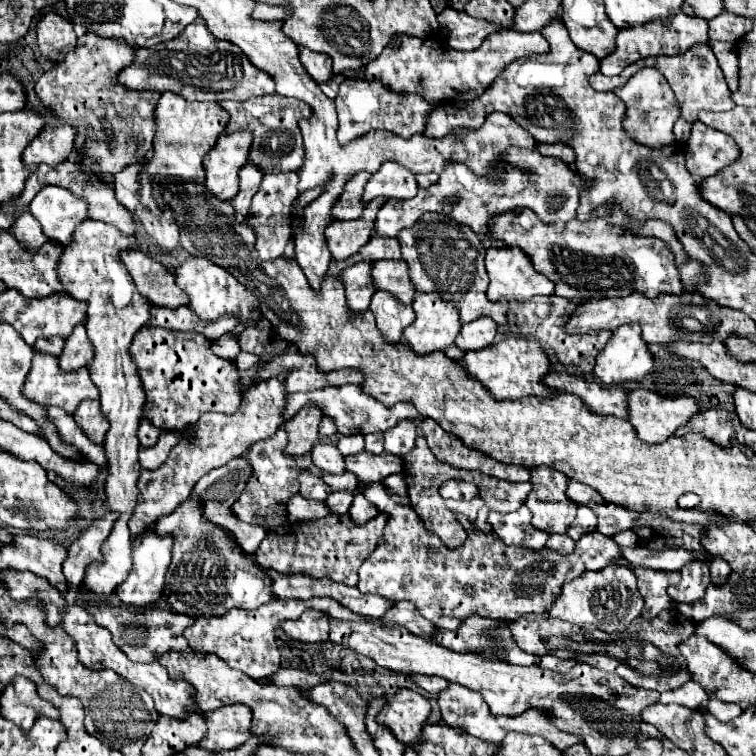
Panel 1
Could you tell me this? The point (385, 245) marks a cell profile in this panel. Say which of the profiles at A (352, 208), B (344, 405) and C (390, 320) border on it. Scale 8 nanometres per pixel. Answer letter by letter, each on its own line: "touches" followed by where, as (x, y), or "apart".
A: apart
B: apart
C: apart

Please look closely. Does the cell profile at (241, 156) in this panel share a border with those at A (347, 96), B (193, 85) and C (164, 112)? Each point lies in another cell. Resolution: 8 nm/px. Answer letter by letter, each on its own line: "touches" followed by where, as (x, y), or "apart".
A: apart
B: apart
C: touches (206, 155)

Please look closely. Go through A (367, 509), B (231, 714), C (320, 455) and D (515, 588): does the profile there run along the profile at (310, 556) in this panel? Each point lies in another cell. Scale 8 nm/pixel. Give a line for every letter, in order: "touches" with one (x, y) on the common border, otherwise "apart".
A: touches (361, 523)
B: apart
C: apart
D: touches (375, 546)

